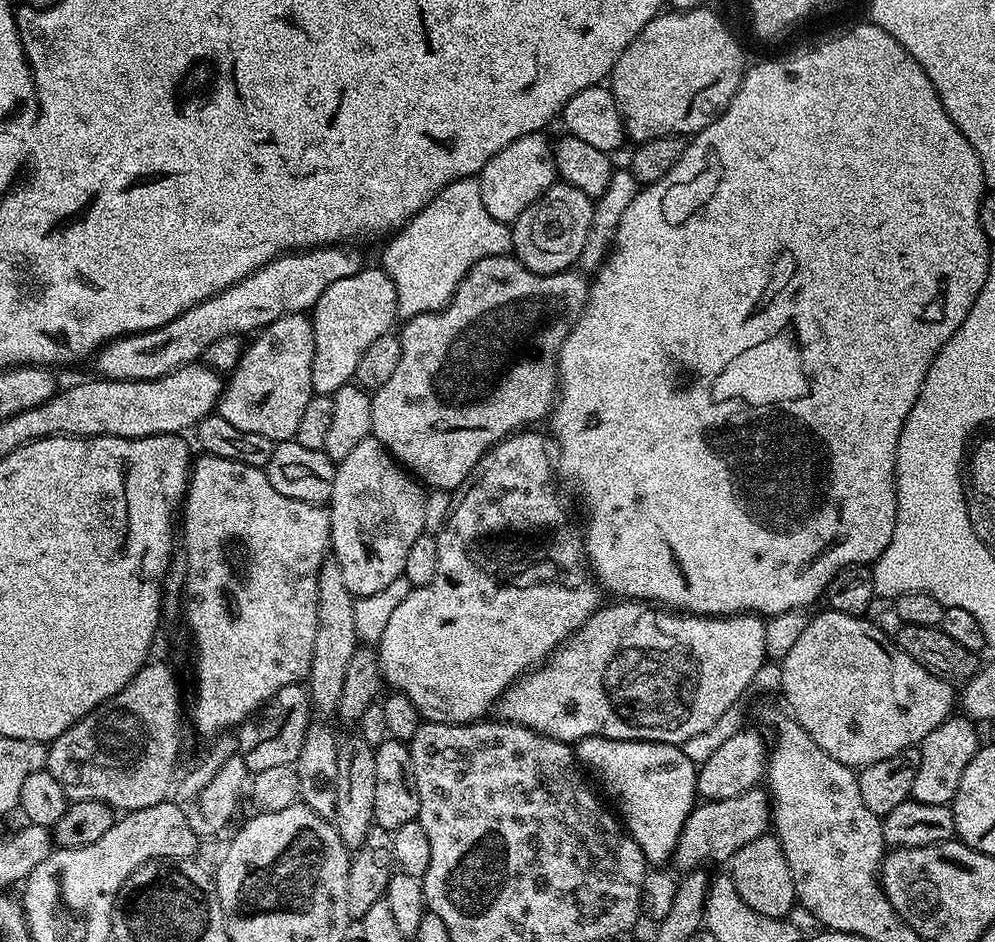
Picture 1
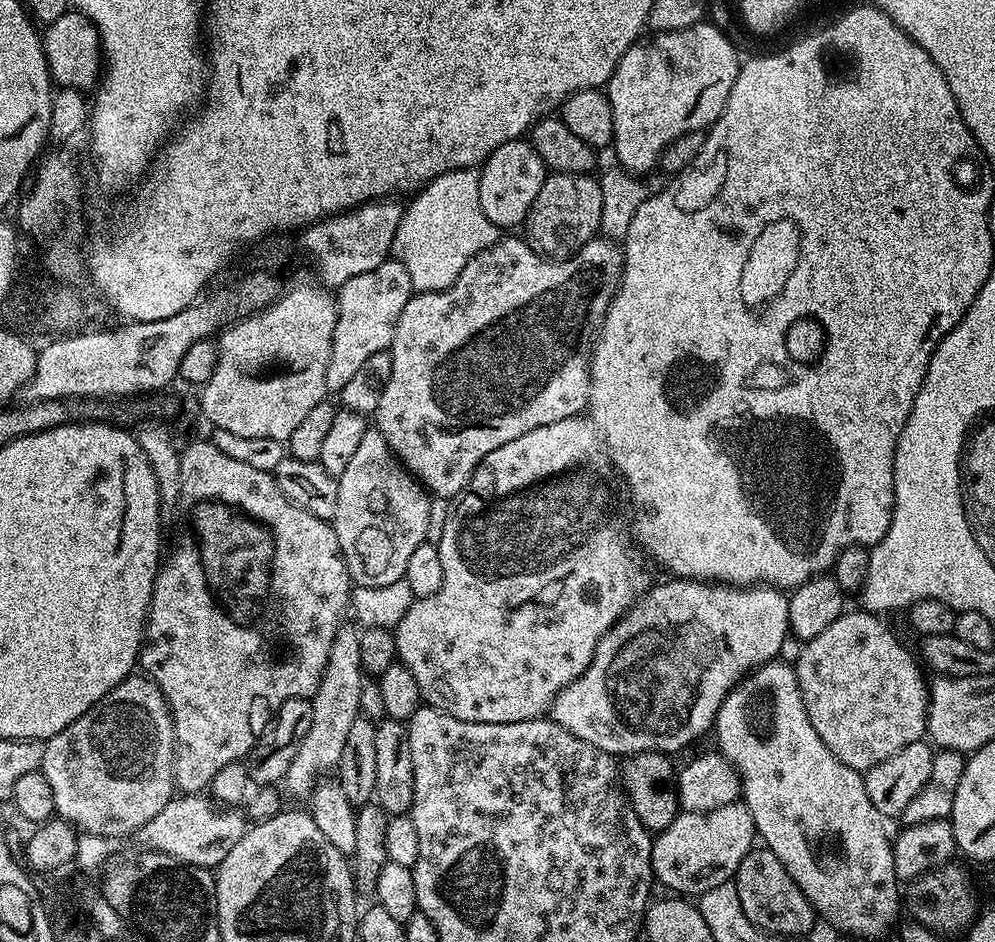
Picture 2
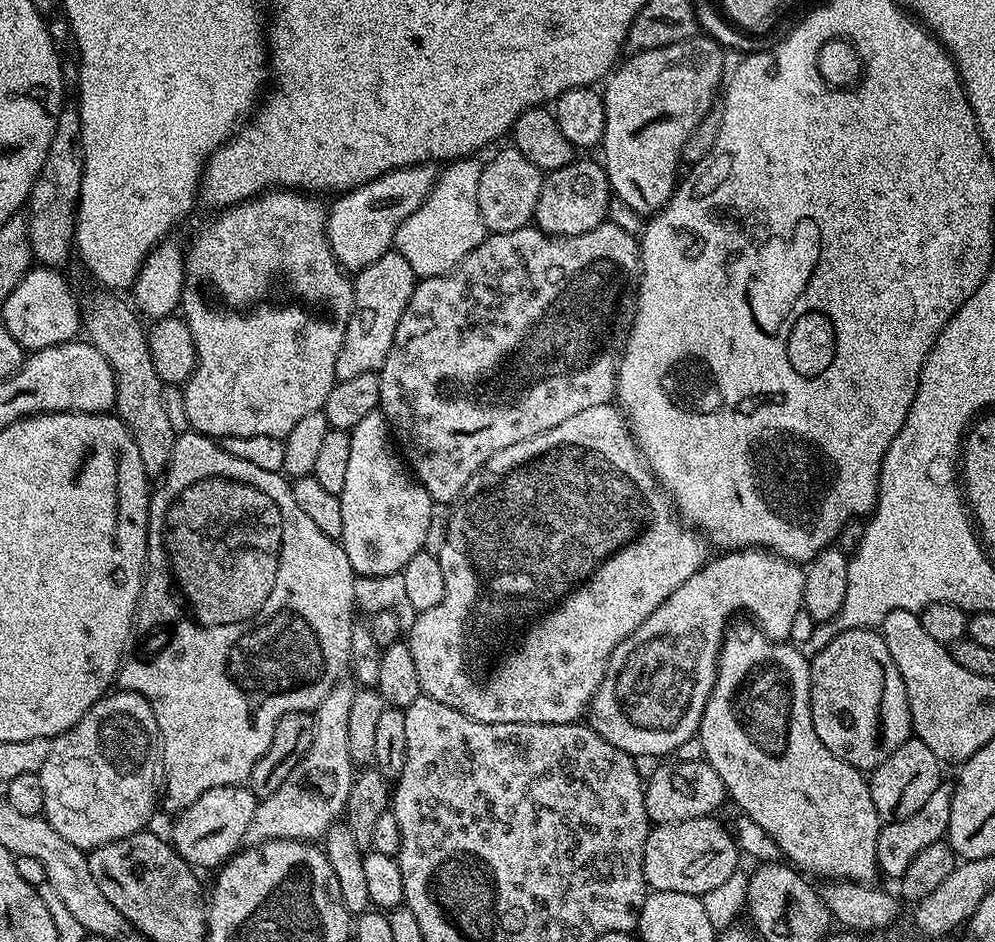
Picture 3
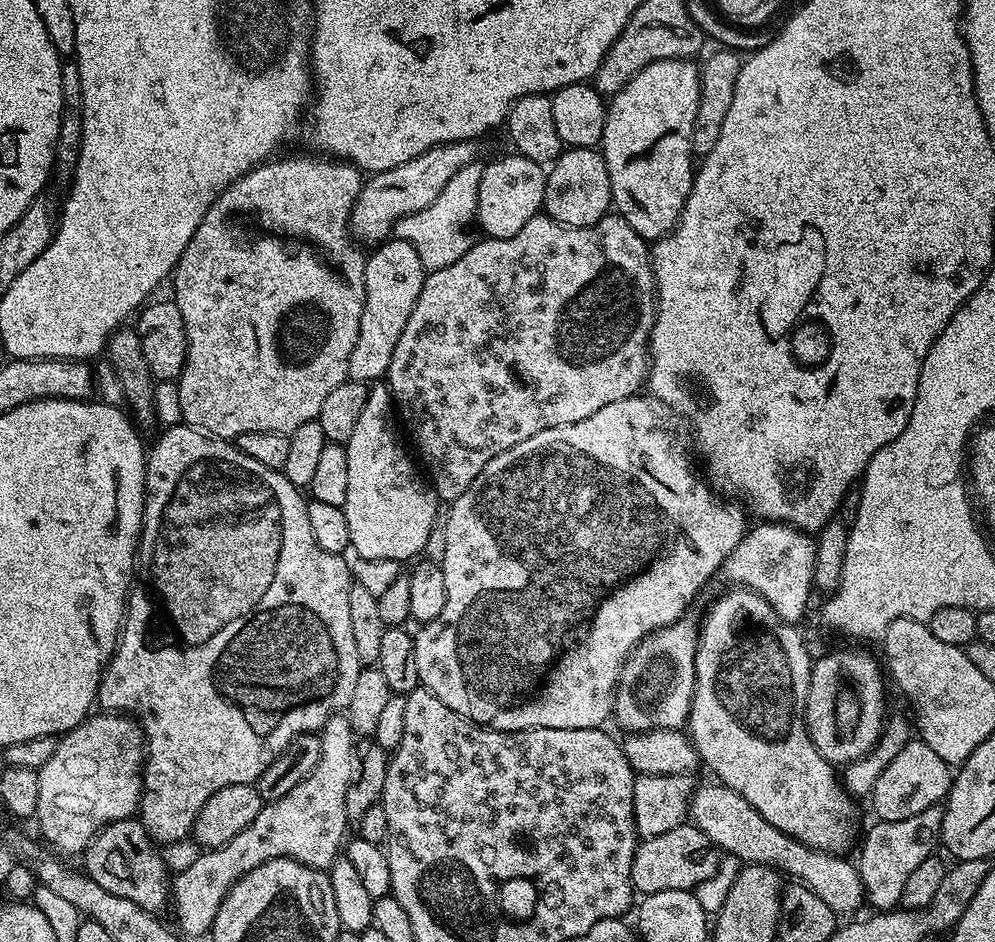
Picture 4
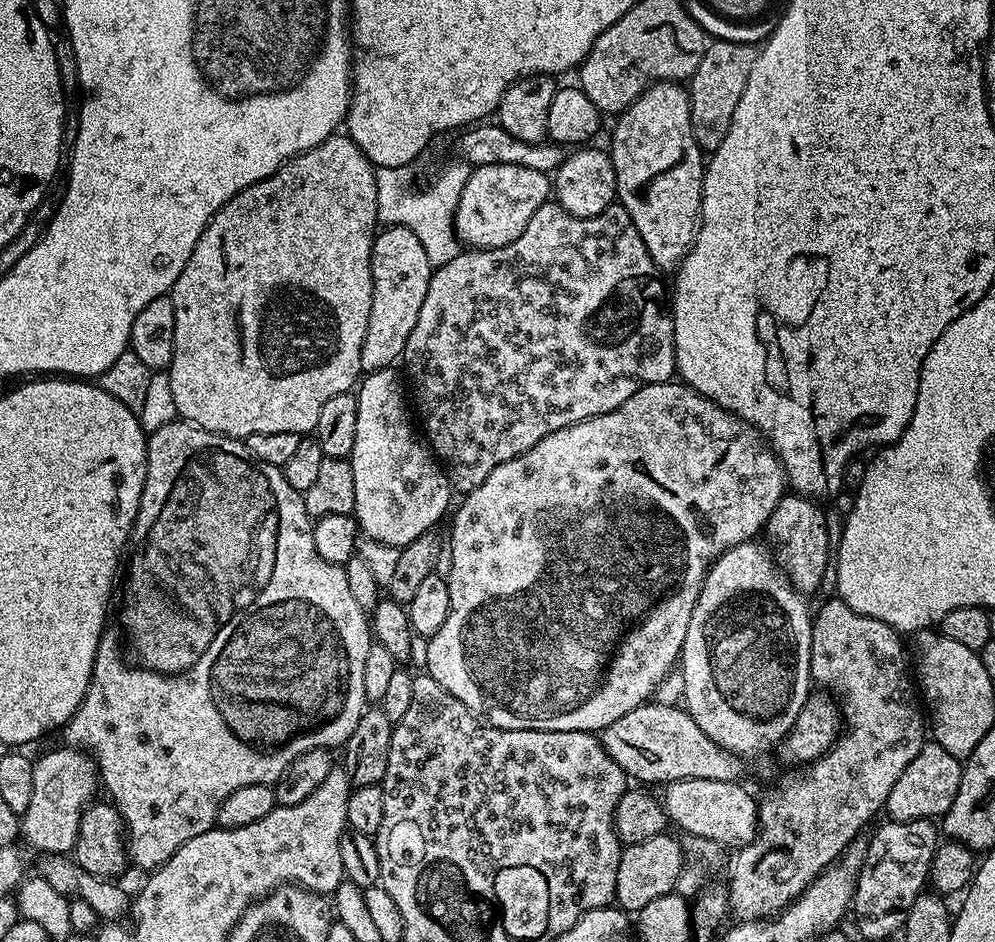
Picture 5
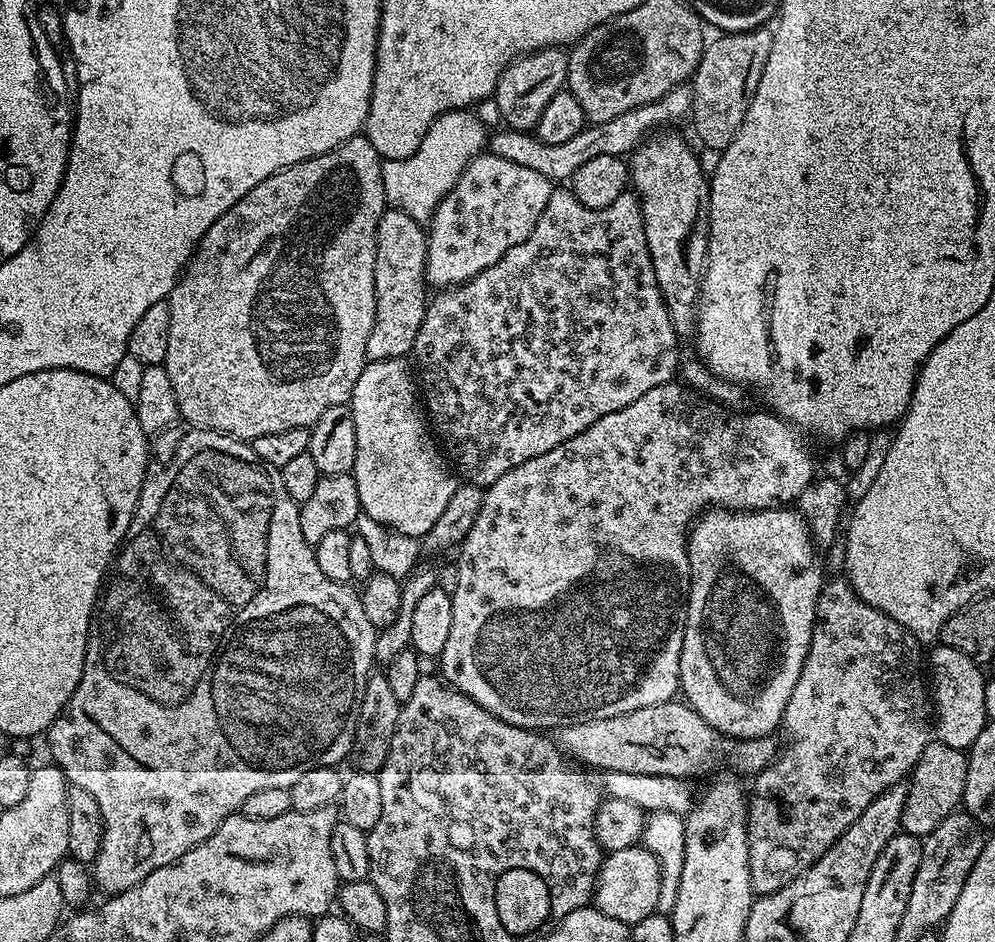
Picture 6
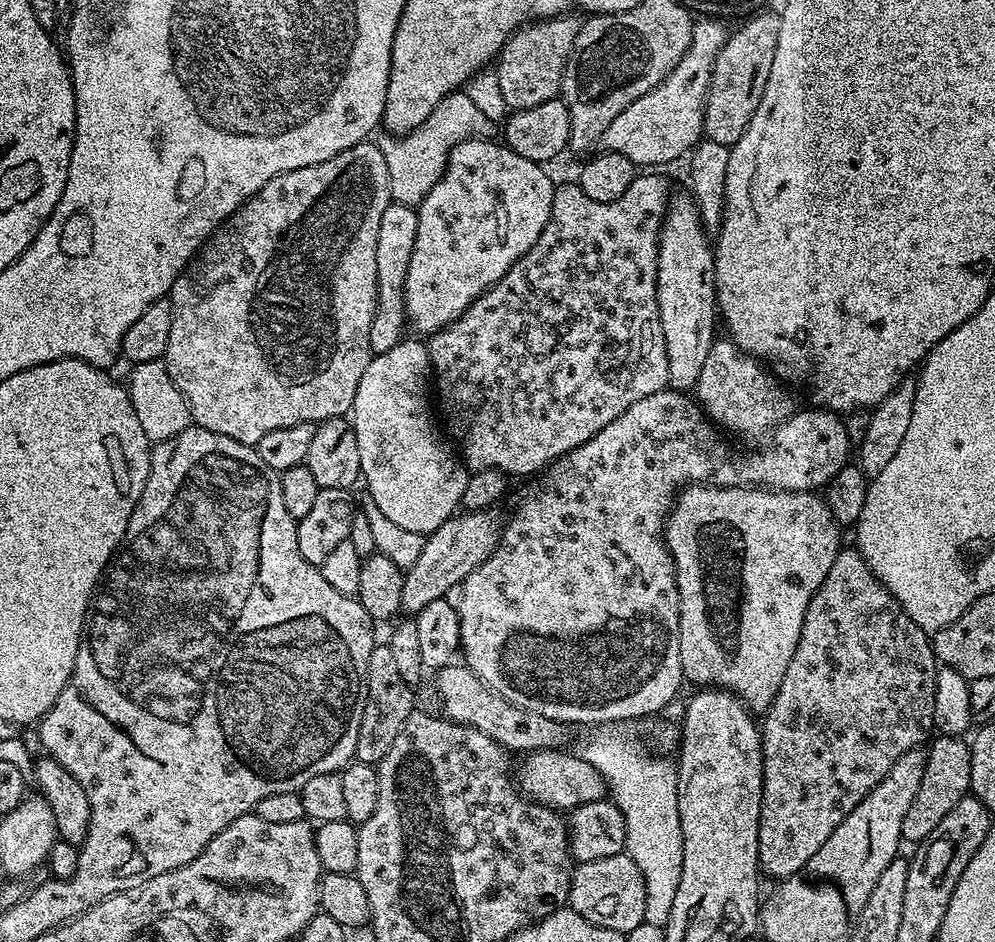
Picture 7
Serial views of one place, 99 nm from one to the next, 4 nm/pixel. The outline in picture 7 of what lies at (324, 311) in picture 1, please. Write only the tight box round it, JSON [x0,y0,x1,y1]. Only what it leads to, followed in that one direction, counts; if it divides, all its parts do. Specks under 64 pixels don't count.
[370,202,418,354]

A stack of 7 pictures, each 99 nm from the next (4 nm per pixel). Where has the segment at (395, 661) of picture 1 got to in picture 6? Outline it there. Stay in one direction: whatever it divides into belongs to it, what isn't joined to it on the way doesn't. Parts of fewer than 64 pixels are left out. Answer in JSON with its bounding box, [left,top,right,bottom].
[438,382,817,730]

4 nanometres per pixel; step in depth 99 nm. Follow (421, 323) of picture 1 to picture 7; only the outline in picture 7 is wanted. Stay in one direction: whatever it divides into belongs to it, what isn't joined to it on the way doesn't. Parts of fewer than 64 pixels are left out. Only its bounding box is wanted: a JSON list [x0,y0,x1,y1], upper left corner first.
[427,170,670,478]

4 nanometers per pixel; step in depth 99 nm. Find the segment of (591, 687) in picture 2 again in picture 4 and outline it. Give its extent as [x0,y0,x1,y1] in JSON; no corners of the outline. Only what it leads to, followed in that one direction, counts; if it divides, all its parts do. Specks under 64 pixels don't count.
[614,522,816,733]

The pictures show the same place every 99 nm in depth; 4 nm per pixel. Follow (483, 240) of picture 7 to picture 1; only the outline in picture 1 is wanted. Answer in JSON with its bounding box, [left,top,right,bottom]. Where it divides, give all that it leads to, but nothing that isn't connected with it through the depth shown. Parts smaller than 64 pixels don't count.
[479,132,557,222]

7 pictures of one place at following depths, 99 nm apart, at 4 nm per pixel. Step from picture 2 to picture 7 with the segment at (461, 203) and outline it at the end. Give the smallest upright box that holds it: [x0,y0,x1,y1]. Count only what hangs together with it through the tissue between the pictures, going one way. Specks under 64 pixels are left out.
[378,91,498,206]

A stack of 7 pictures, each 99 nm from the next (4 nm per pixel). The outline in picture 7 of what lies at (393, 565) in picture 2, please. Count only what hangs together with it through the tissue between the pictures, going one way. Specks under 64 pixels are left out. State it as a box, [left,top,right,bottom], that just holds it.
[350,339,470,537]

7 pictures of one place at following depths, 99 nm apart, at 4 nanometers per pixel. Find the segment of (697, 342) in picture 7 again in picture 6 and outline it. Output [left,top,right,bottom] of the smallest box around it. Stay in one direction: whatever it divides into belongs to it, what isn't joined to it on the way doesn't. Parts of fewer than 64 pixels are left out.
[630,130,710,337]

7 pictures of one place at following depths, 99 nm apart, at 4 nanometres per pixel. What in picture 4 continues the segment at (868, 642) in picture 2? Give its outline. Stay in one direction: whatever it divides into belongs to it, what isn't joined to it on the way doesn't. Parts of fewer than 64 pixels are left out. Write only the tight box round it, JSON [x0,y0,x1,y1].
[804,648,886,766]

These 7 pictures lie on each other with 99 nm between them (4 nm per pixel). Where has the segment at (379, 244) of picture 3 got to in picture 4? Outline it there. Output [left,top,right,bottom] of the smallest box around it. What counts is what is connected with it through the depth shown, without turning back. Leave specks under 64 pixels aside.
[350,140,480,246]

